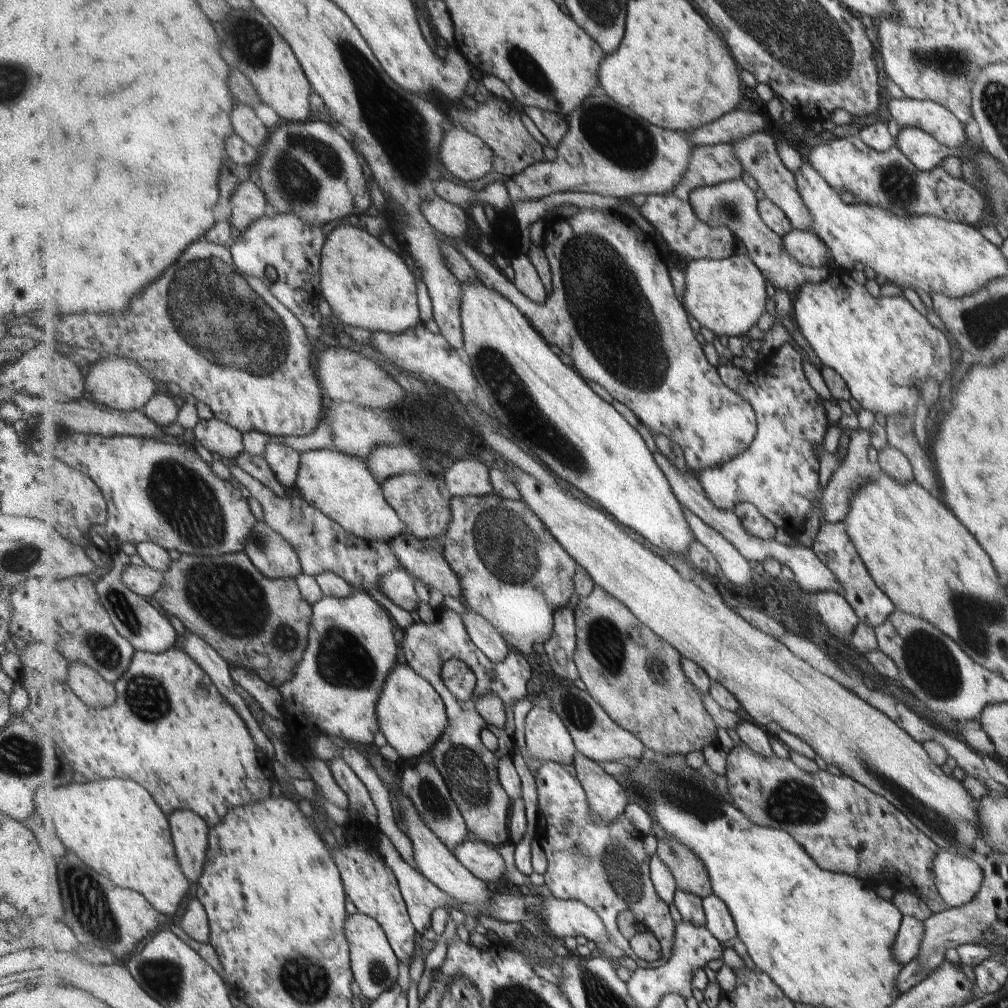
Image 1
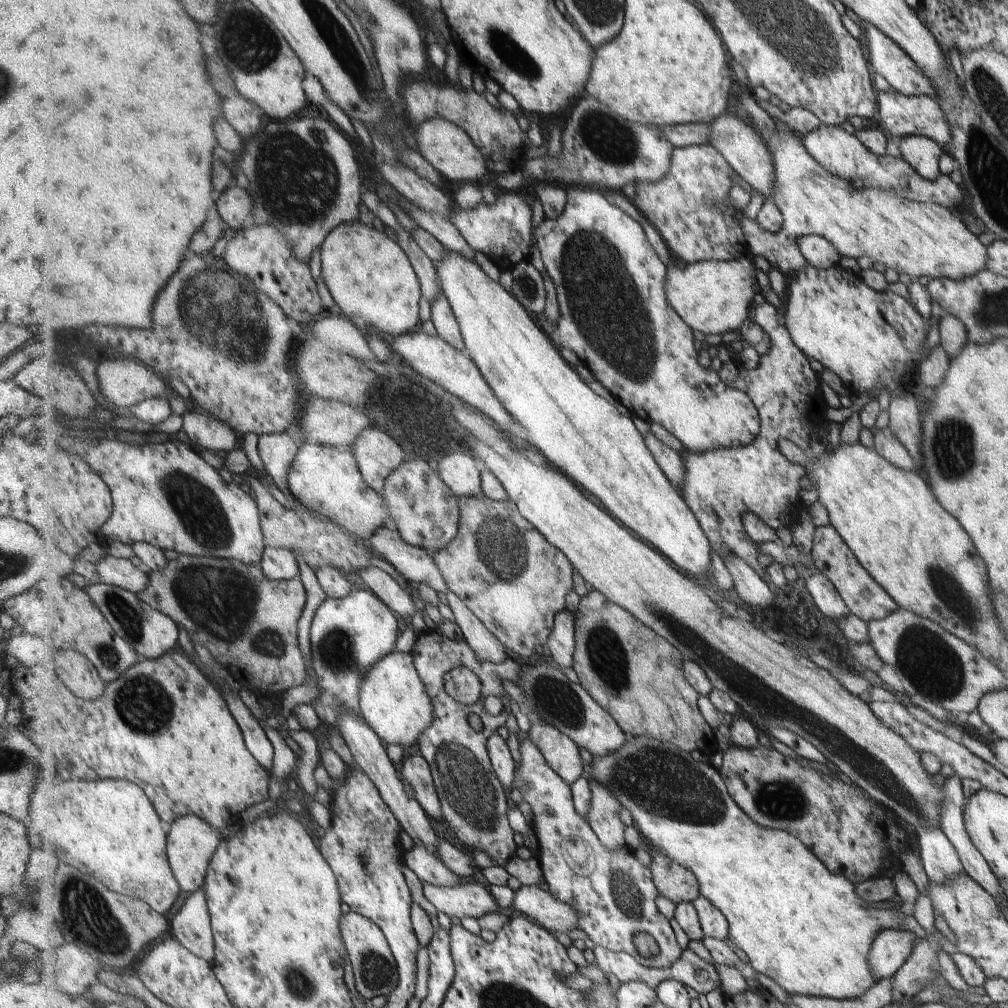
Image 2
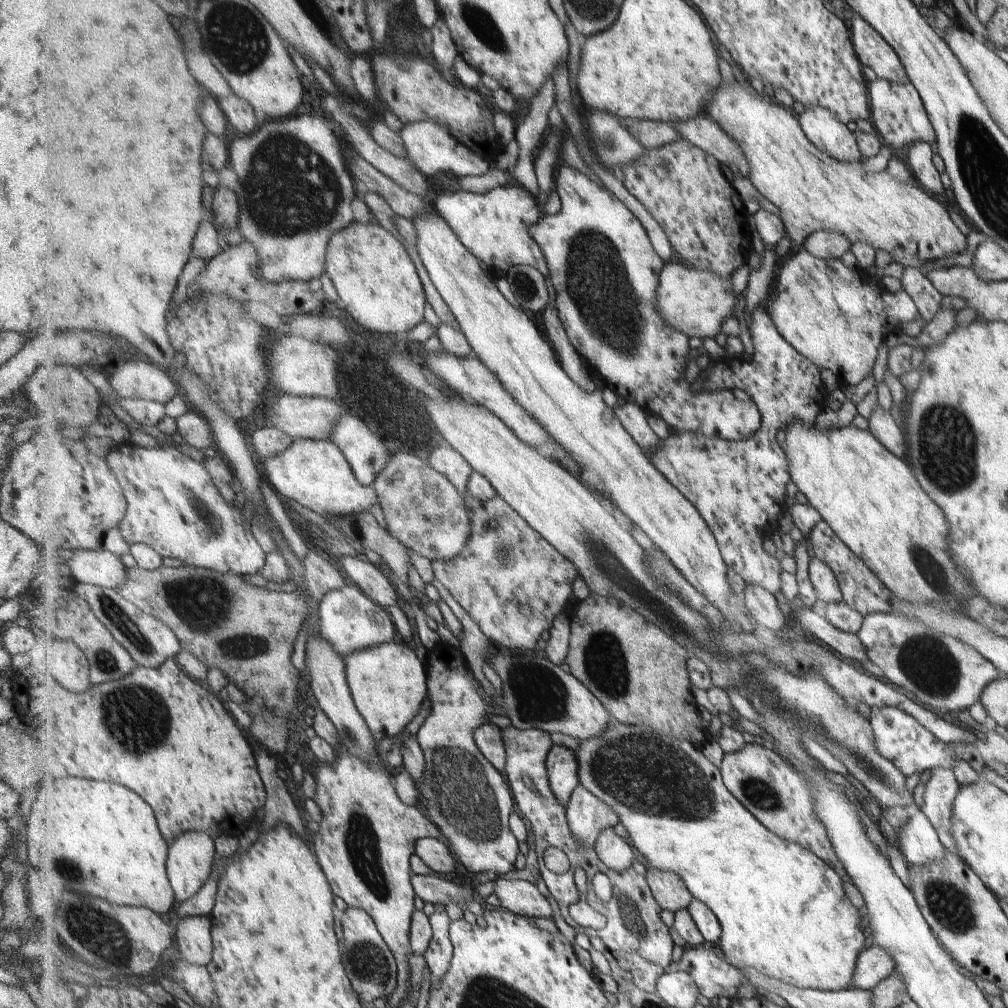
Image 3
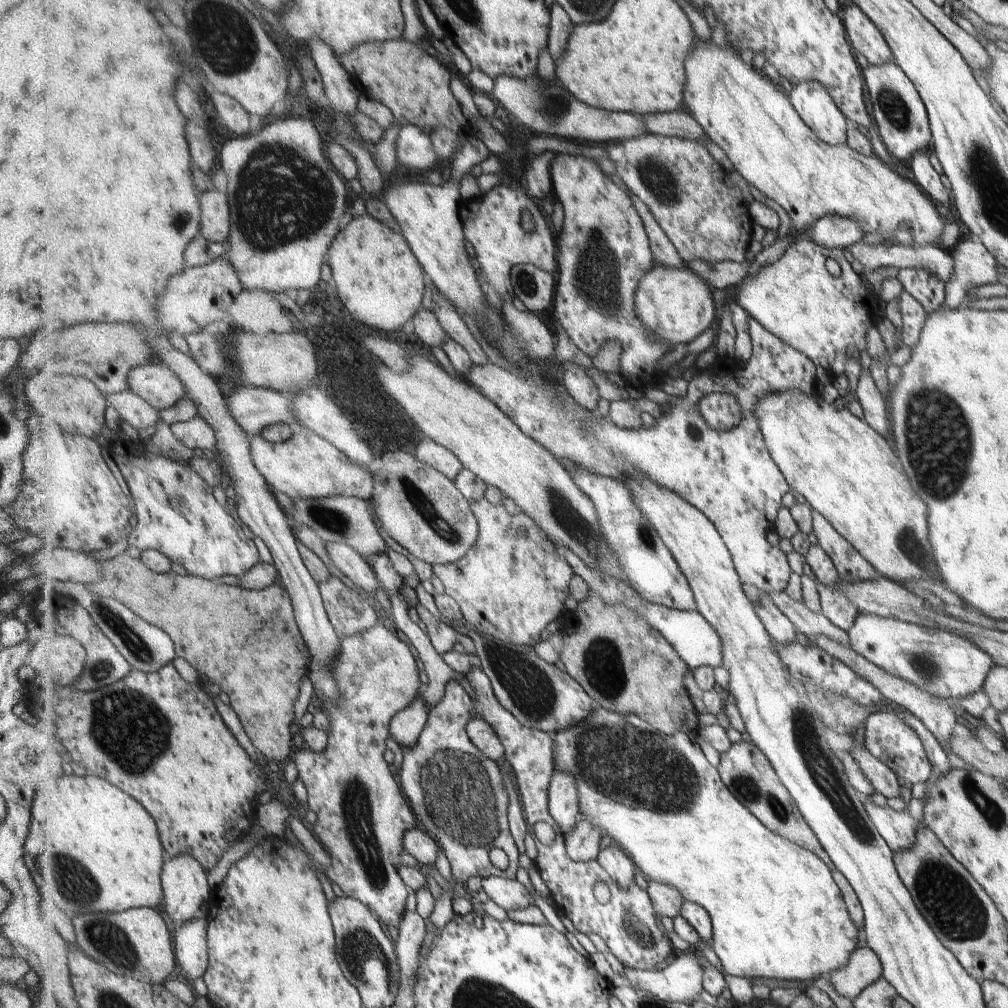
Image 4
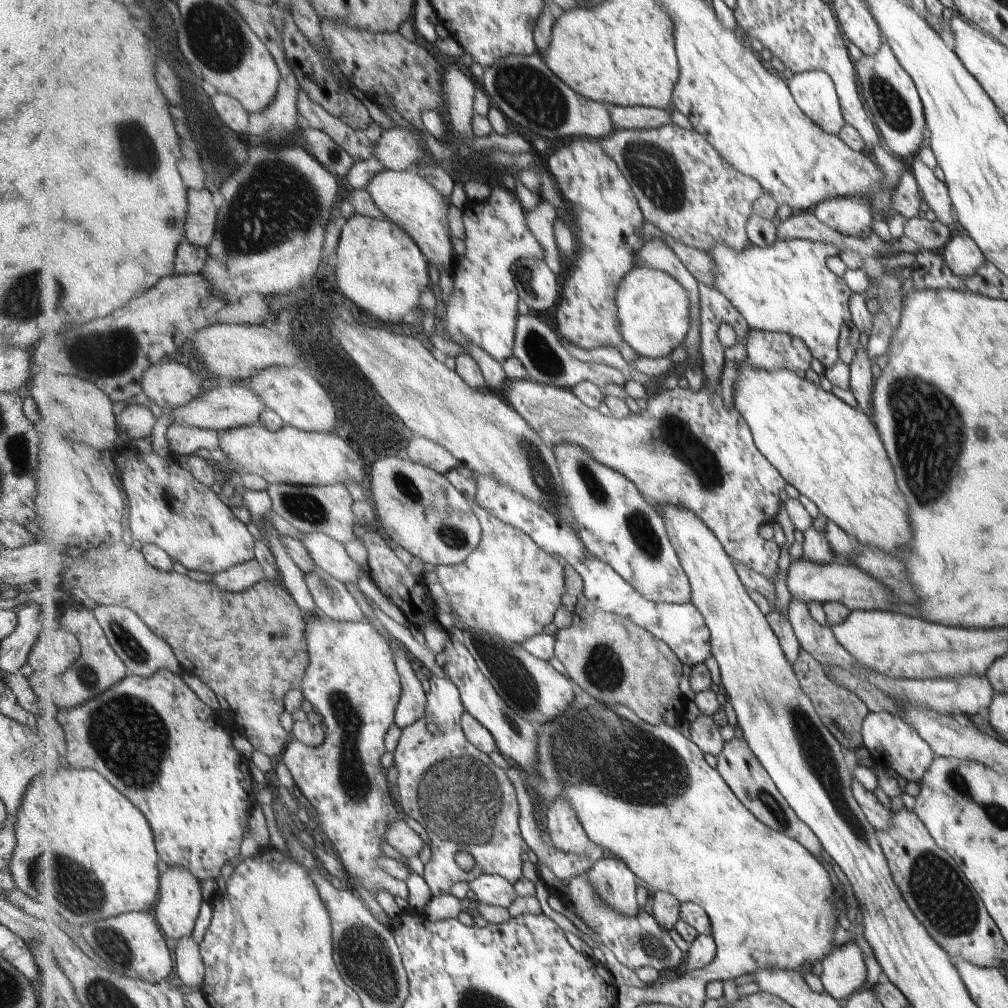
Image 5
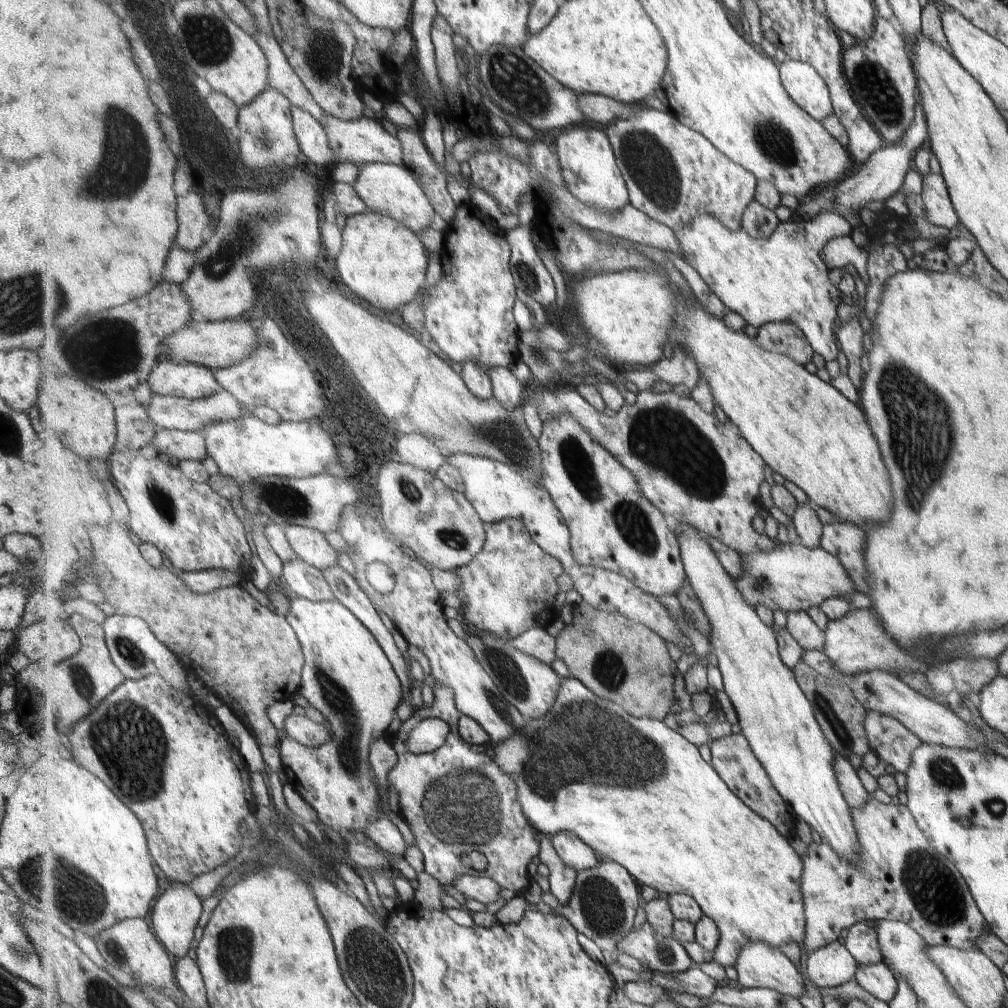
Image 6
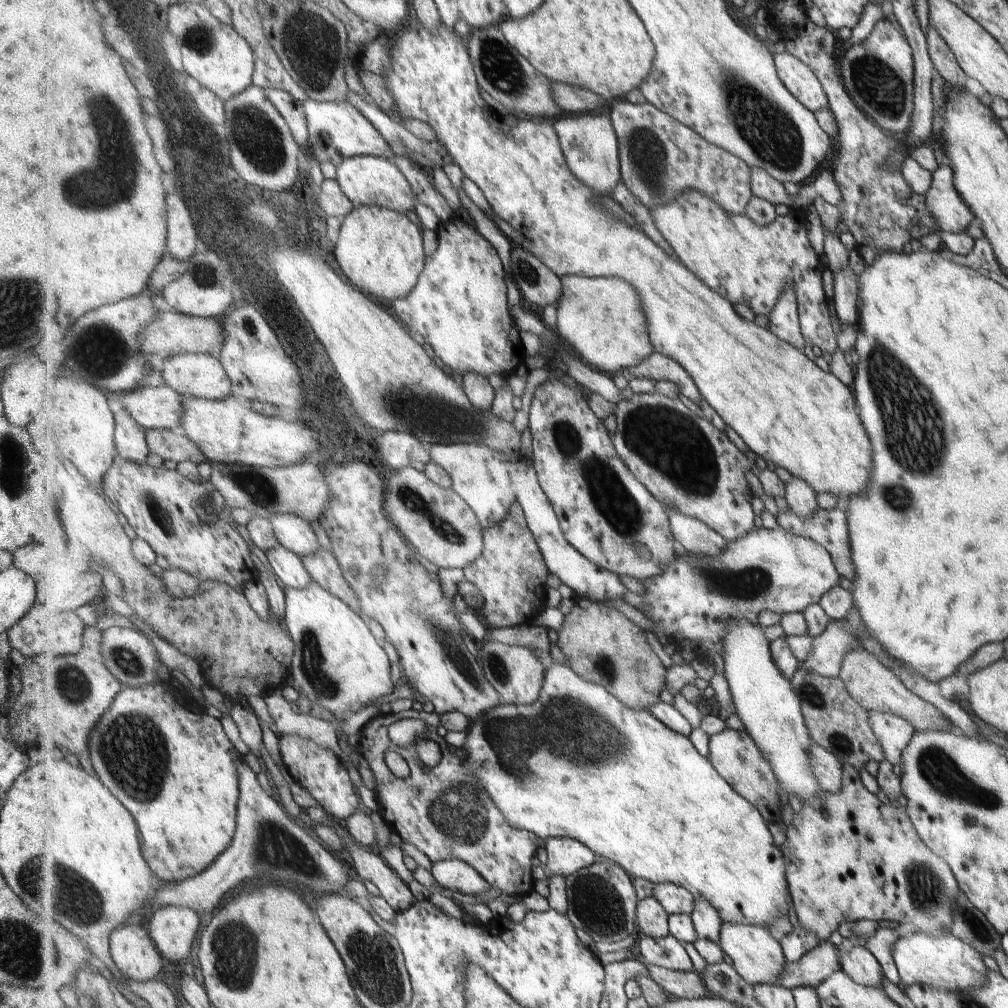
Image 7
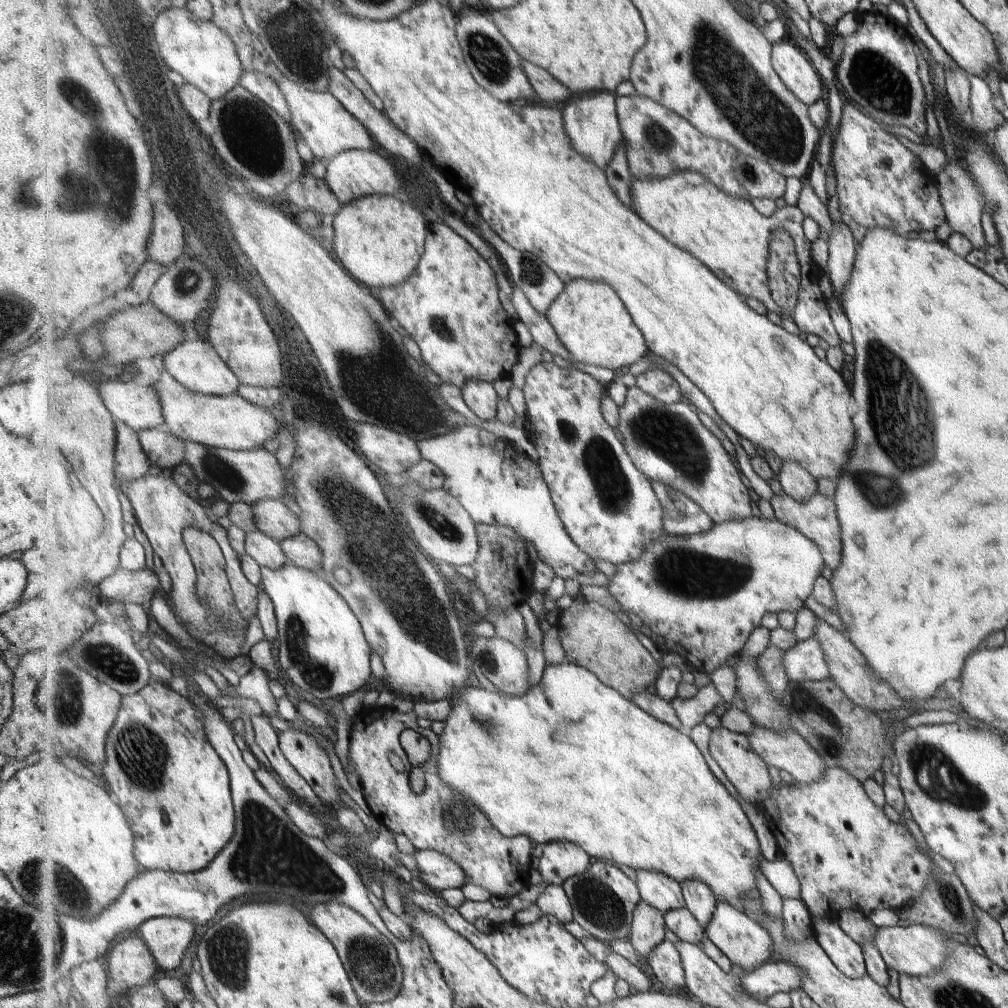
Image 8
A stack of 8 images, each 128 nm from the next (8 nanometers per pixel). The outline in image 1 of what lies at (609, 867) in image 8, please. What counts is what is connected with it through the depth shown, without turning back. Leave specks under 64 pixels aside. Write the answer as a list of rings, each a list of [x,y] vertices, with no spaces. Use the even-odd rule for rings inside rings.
[[[576,752],[573,766],[591,802],[591,820],[613,824],[629,804],[625,788],[583,752]]]

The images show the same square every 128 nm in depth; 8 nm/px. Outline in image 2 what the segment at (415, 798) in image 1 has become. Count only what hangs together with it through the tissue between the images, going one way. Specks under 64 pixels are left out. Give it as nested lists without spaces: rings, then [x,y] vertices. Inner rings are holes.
[[[422,753],[405,758],[399,771],[425,812],[434,820],[444,820],[443,804],[435,786],[434,773]]]

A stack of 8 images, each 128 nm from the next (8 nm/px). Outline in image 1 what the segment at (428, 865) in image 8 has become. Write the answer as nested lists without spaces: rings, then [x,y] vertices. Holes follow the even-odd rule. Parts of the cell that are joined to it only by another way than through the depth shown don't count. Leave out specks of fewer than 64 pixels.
[[[552,894],[547,898],[543,896],[543,910],[547,922],[546,931],[550,936],[584,936],[595,942],[614,944],[601,916],[585,902],[560,899]]]

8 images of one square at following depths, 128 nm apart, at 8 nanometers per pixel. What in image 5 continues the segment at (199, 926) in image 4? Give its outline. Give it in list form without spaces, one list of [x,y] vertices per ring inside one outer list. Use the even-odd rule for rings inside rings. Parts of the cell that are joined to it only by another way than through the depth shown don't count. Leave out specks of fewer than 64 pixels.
[[[187,936],[177,941],[174,953],[176,958],[176,972],[184,986],[192,990],[197,990],[197,988],[201,990],[206,979],[206,965],[203,960],[202,944],[195,942],[192,936]]]

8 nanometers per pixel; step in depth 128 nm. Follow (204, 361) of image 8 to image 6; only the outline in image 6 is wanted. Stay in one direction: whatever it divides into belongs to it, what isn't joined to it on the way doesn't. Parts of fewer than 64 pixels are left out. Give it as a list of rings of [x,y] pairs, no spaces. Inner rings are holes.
[[[163,358],[155,366],[148,382],[153,394],[188,399],[205,399],[219,394],[223,386],[216,371],[188,361]]]

